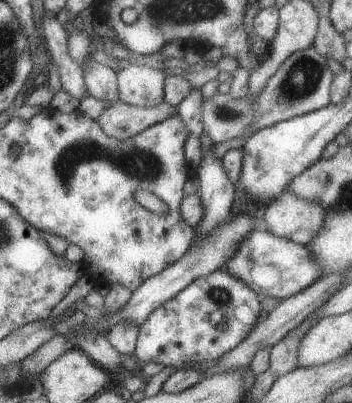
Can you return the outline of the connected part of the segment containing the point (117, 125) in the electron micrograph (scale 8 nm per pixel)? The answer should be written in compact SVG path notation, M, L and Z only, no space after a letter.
M119 100L98 115L101 129L112 138L126 140L141 133L149 126L173 115L176 108L163 101L159 105L142 108Z

